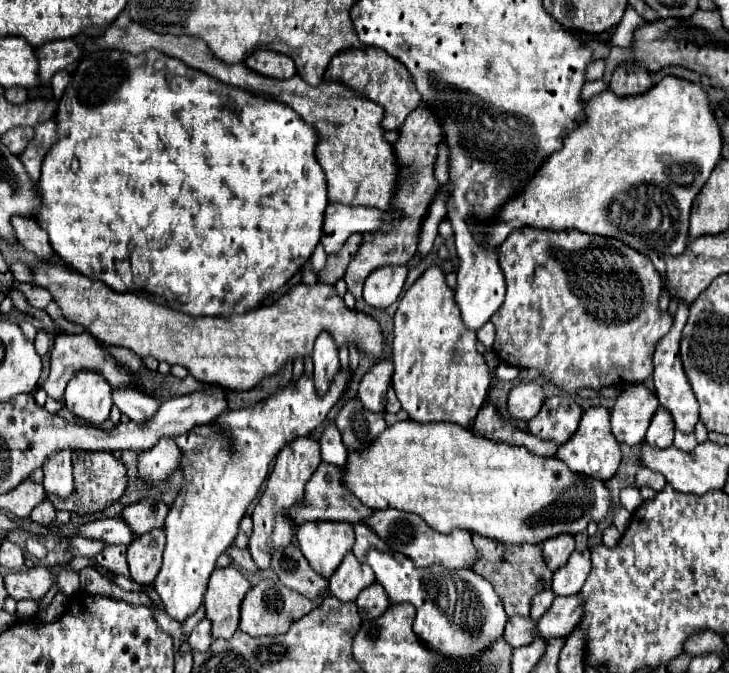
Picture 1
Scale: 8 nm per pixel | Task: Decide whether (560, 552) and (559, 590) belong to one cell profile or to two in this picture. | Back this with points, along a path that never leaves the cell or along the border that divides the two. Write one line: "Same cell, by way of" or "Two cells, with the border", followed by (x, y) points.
Two cells, with the border (553, 573), (556, 570), (558, 570), (558, 568), (564, 566), (564, 564), (568, 562), (570, 556), (575, 551)

